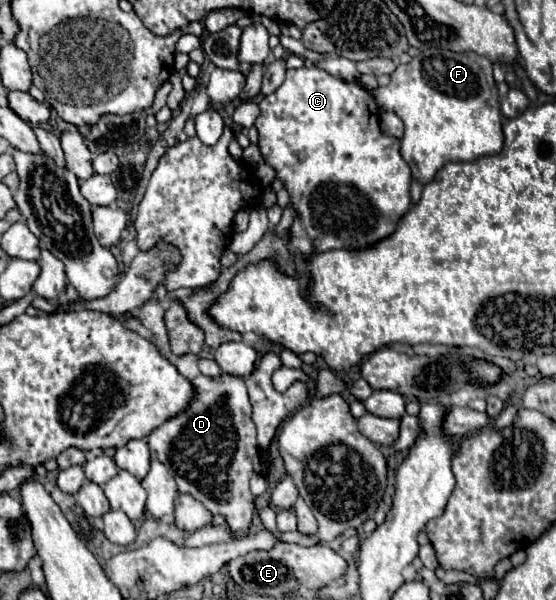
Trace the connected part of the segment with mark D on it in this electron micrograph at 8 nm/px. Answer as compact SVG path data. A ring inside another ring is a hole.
M199 374L191 384L195 396L189 406L155 428L147 436L147 444L153 458L173 474L179 492L193 494L213 514L225 516L233 532L247 532L253 520L249 478L253 476L251 458L257 452L257 442L245 382L229 374L219 378ZM203 454L207 462L203 462Z

